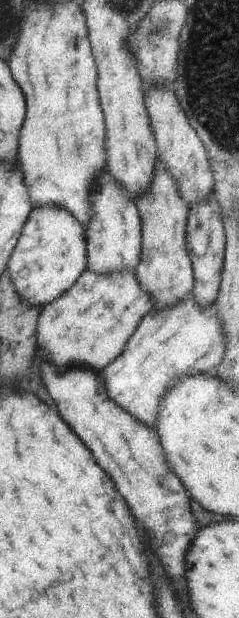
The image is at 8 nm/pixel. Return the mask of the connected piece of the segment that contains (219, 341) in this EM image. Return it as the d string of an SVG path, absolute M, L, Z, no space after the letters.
M193 298L177 302L159 314L145 314L131 336L127 338L119 356L99 370L105 396L119 408L133 416L147 428L155 428L159 404L169 388L185 376L209 374L223 358L223 332L215 316L215 308L199 310Z

